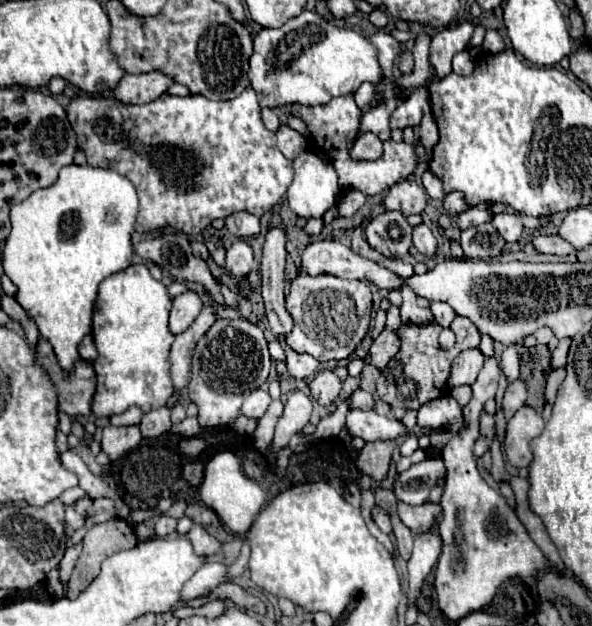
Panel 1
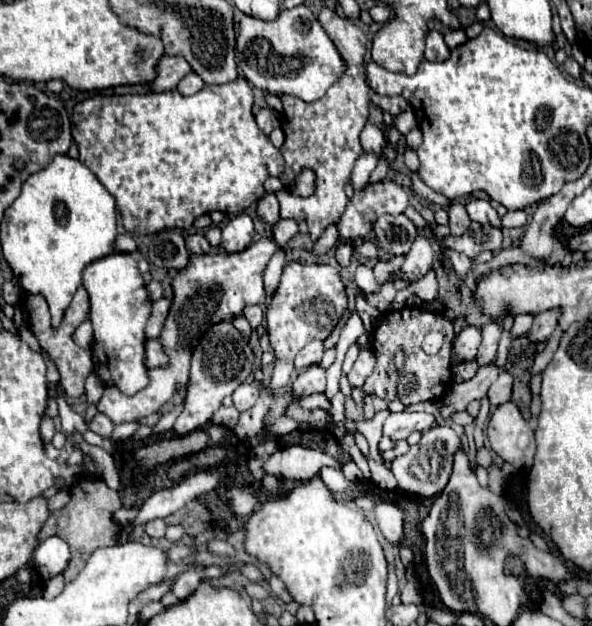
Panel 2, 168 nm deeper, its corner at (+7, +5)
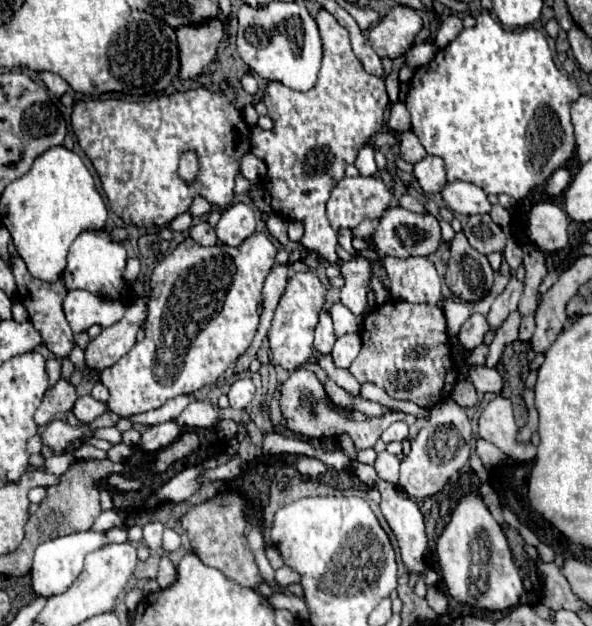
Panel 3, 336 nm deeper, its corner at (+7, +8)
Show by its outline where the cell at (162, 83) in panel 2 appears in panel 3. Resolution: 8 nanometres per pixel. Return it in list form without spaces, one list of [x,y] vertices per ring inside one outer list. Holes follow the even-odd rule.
[[[207,20],[207,24],[201,24],[199,28],[179,28],[179,80],[191,80],[199,76],[213,62],[221,38],[221,20]]]

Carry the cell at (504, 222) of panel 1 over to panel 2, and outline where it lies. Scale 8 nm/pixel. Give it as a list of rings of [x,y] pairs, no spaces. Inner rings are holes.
[[[471,199],[467,201],[467,213],[471,217],[471,221],[477,221],[477,223],[491,223],[495,227],[501,227],[501,217],[499,213],[491,207],[489,201],[483,201],[483,199]]]

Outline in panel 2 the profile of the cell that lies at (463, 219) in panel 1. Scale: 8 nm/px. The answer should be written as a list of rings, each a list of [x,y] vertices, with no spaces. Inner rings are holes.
[[[451,205],[449,207],[449,227],[451,227],[451,235],[459,237],[463,235],[463,231],[467,231],[467,227],[471,225],[471,219],[465,211],[463,205]]]

